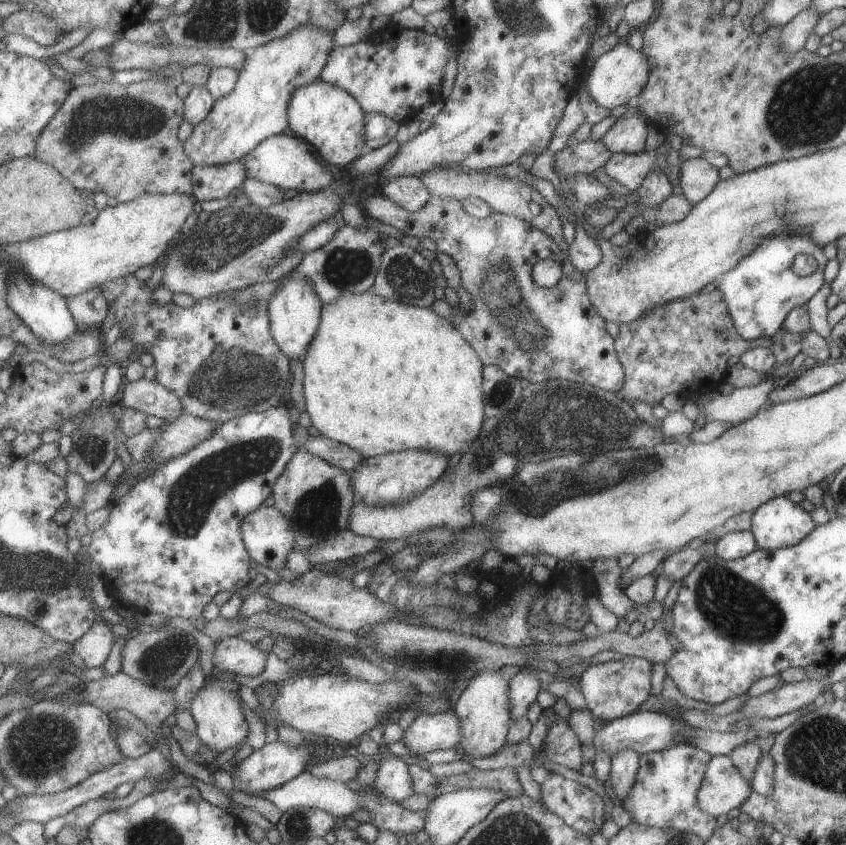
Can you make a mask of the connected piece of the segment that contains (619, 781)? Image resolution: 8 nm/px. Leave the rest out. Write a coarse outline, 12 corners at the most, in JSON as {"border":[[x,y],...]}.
{"border":[[626,748],[611,757],[612,790],[620,803],[632,790],[639,754]]}

